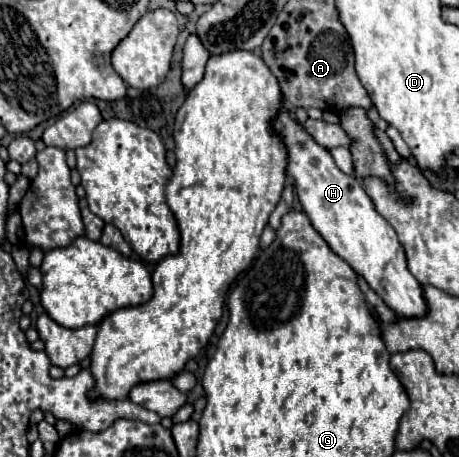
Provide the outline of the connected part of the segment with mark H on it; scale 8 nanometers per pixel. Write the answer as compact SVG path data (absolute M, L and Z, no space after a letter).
M287 109L275 119L275 129L283 135L289 151L287 177L293 179L303 213L311 219L315 231L329 243L351 269L361 275L369 287L395 311L401 319L425 317L429 307L423 293L423 285L411 275L407 267L405 249L399 243L395 229L375 211L371 197L365 193L363 183L355 175L345 175L329 155L329 151L317 145L307 131L289 117Z

